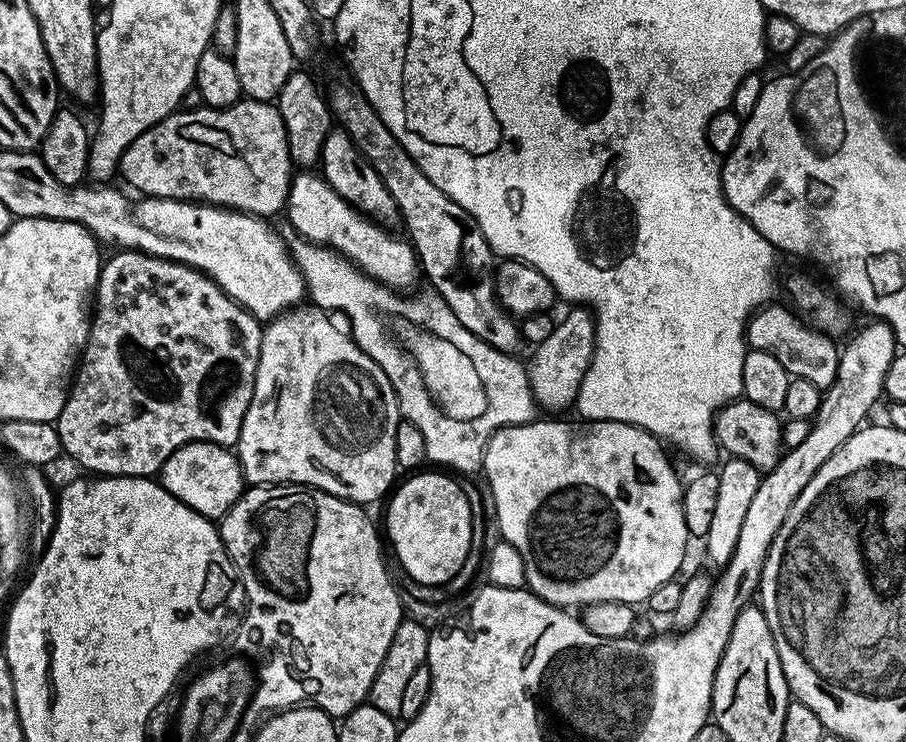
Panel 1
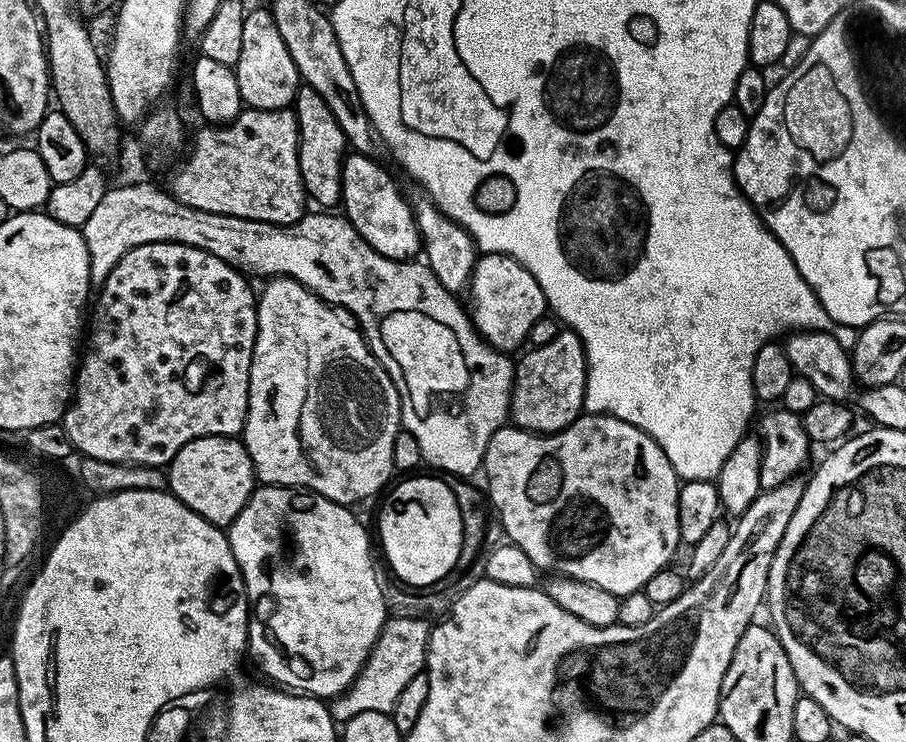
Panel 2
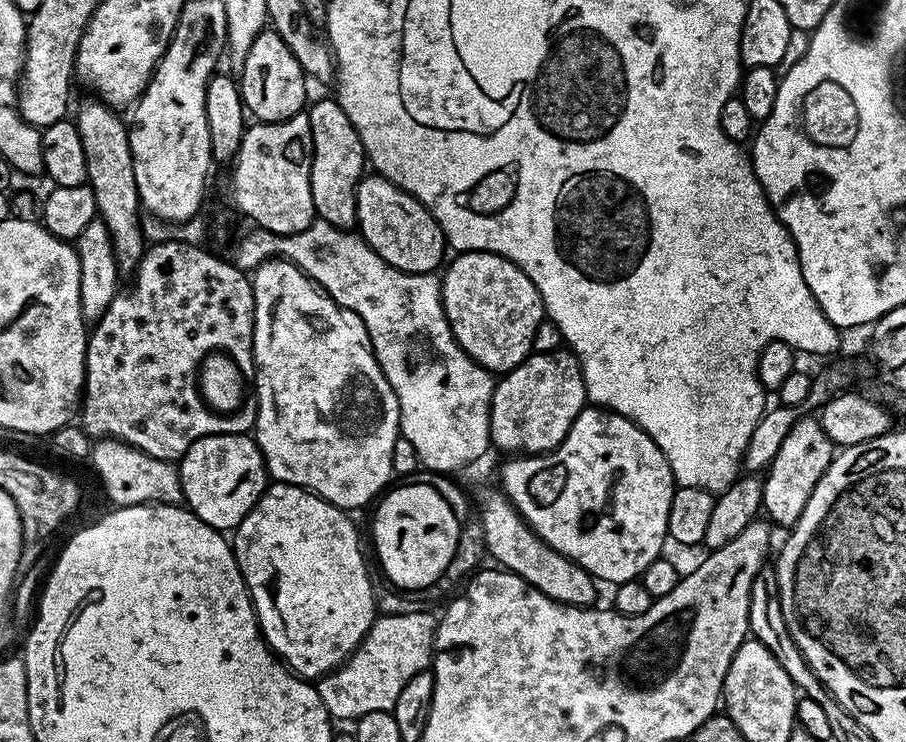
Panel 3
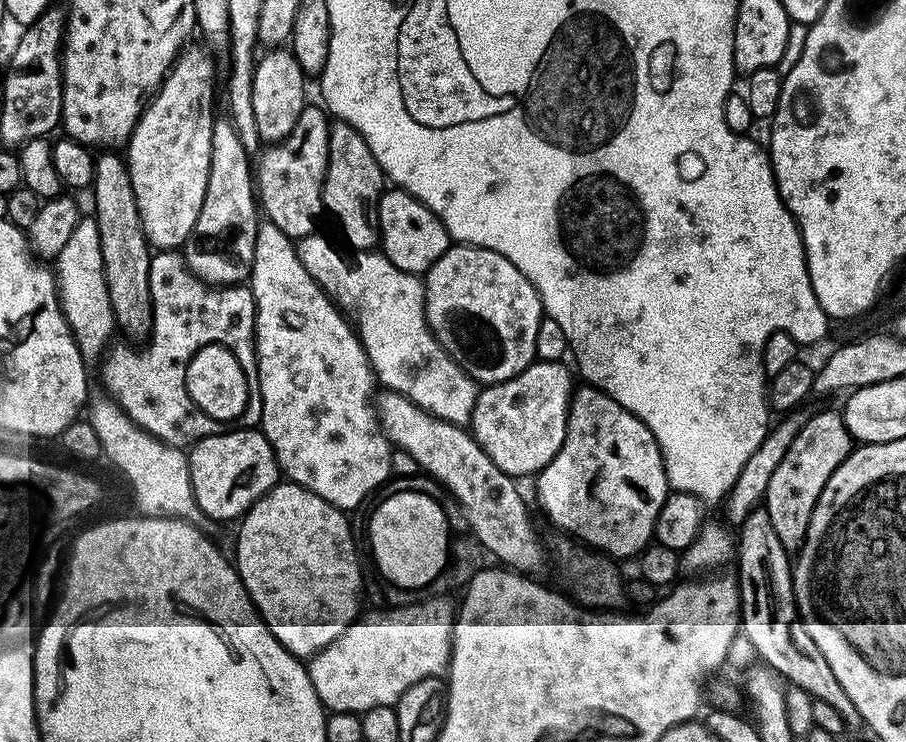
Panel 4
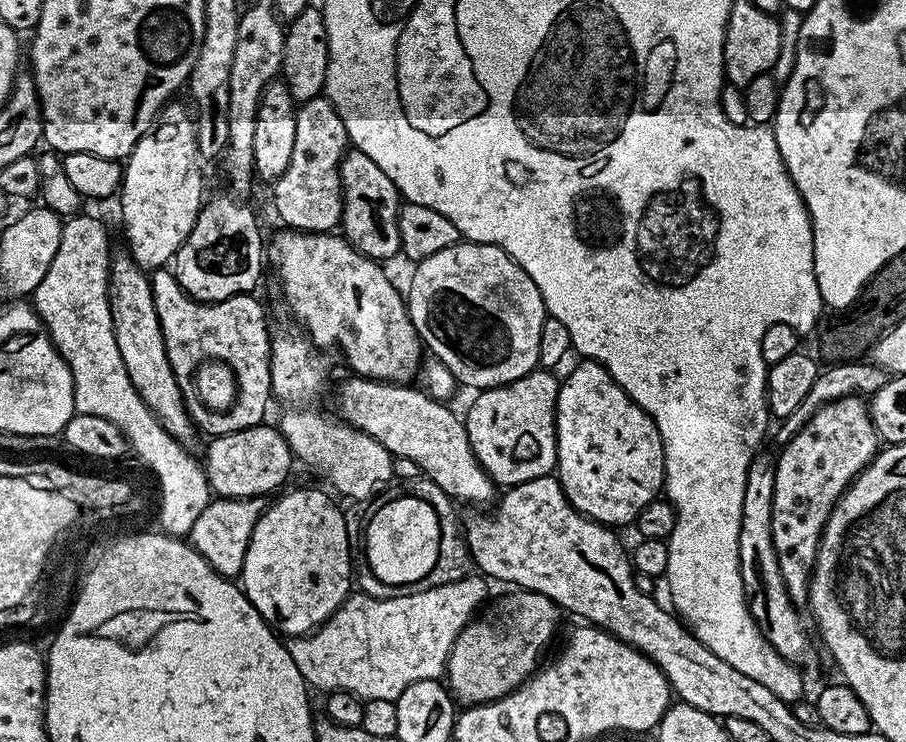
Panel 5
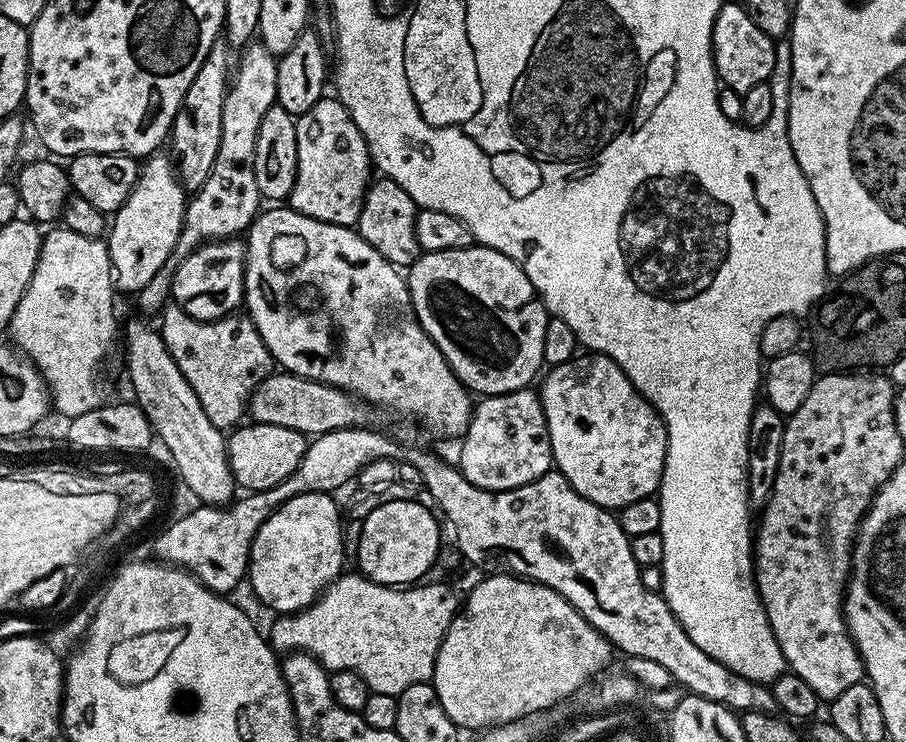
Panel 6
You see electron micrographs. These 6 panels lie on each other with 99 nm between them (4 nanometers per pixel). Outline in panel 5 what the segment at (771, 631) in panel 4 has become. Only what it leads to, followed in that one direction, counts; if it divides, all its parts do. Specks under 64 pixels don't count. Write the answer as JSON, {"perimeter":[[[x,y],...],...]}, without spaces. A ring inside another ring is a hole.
{"perimeter":[[[757,451],[756,456],[750,462],[750,470],[746,474],[746,494],[742,494],[742,526],[738,530],[738,560],[742,570],[742,586],[744,587],[744,599],[748,601],[748,608],[756,619],[756,625],[764,631],[764,637],[778,650],[786,662],[790,662],[796,668],[809,670],[816,664],[816,648],[800,621],[797,605],[793,604],[786,588],[786,582],[782,578],[782,566],[778,564],[778,554],[774,550],[774,530],[772,529],[772,515],[774,514],[774,478],[776,477],[776,456],[773,453]]]}

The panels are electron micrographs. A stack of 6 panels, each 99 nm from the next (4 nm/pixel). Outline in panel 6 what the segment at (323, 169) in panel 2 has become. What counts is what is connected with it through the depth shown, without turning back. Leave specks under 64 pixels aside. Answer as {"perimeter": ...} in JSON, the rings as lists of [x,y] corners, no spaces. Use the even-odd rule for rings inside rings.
{"perimeter":[[[376,178],[368,185],[368,192],[362,202],[362,214],[354,228],[362,239],[370,242],[374,250],[378,250],[378,254],[382,254],[382,258],[386,258],[386,262],[396,265],[401,270],[407,270],[422,255],[418,246],[418,234],[414,234],[417,211],[410,194],[406,194],[406,190],[398,186],[398,182]]]}

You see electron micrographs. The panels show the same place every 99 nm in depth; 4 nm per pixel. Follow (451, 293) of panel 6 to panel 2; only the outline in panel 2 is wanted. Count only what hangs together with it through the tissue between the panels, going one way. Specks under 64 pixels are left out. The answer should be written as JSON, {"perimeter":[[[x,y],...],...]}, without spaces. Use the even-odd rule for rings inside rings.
{"perimeter":[[[500,252],[483,253],[472,271],[471,292],[472,327],[491,348],[497,348],[499,352],[512,354],[515,348],[523,349],[531,337],[532,327],[545,319],[548,303],[542,294],[542,286],[538,286],[534,274],[530,274],[530,270],[512,256],[504,256]]]}

